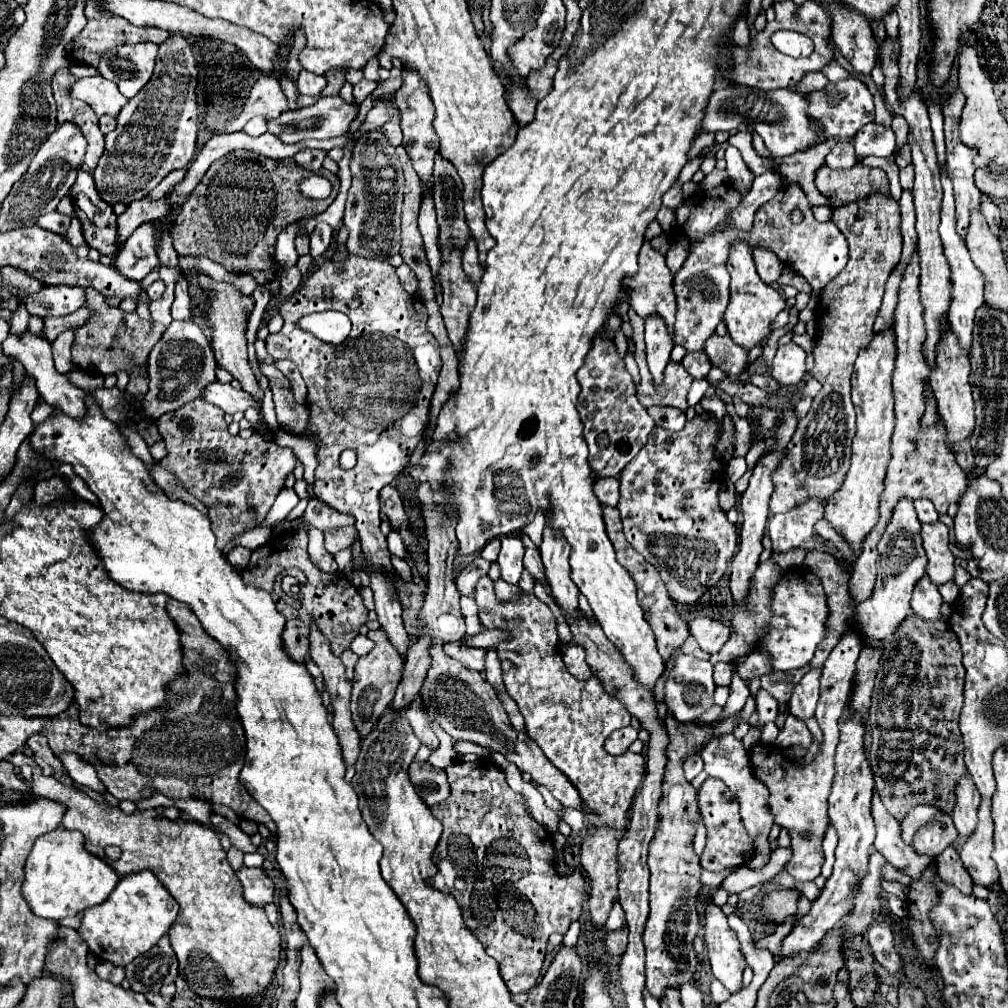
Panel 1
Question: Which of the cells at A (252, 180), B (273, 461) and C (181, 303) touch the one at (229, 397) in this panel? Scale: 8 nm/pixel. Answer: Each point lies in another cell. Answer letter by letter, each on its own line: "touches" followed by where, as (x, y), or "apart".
A: apart
B: touches (214, 404)
C: apart

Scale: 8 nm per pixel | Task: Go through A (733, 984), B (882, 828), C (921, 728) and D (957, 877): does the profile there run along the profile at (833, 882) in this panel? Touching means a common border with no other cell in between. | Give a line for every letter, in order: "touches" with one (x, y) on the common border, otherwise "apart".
A: apart
B: touches (873, 819)
C: touches (870, 767)
D: apart

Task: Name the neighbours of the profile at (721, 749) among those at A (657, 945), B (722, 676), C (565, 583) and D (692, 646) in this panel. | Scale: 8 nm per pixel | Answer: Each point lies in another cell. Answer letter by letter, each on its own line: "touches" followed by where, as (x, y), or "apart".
A: touches (714, 737)
B: apart
C: apart
D: apart

